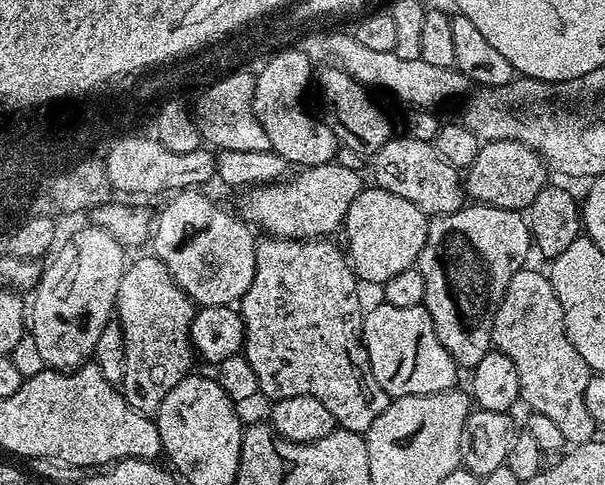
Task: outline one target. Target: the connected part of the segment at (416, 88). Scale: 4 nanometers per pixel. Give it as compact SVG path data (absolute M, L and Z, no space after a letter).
M350 34L347 39L338 35L337 38L331 39L329 48L329 59L334 66L349 73L364 87L368 89L380 87L381 90L396 95L401 102L407 103L406 105L411 107L435 109L438 108L438 103L447 103L450 99L455 98L458 100L460 97L466 96L469 91L469 81L454 67L429 65L421 58L405 61L402 57L397 57L395 50L381 53L368 49L366 45L361 45L361 41L355 39L354 34Z

